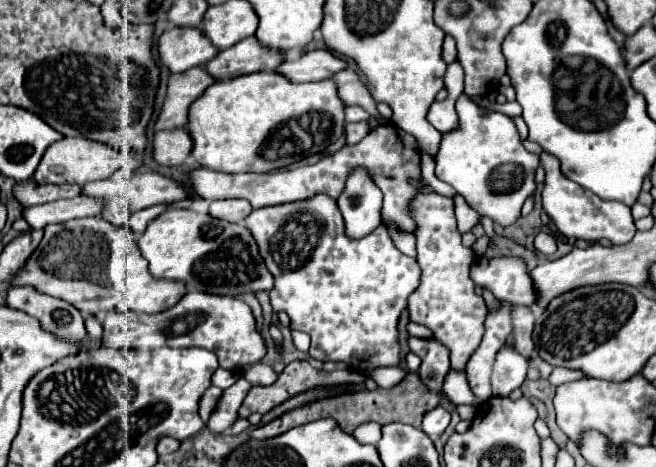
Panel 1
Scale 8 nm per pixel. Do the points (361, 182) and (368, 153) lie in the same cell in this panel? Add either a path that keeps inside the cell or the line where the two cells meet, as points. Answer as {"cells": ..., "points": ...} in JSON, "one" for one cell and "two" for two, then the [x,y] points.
{"cells":"two","points":[[343,190],[350,172],[358,166],[363,166],[368,170],[368,174],[370,174],[380,190]]}

